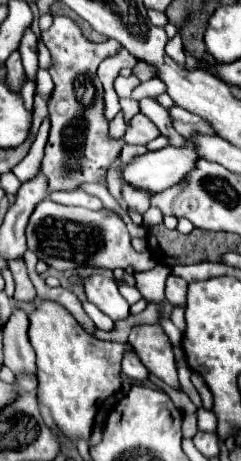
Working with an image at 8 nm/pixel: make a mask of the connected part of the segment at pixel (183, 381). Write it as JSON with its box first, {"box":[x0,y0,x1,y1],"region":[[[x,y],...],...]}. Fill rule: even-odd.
{"box":[176,357,202,408],"region":[[[185,357],[176,362],[178,380],[182,390],[189,396],[193,404],[200,408],[202,407],[201,398],[191,382],[192,370],[189,368]]]}

